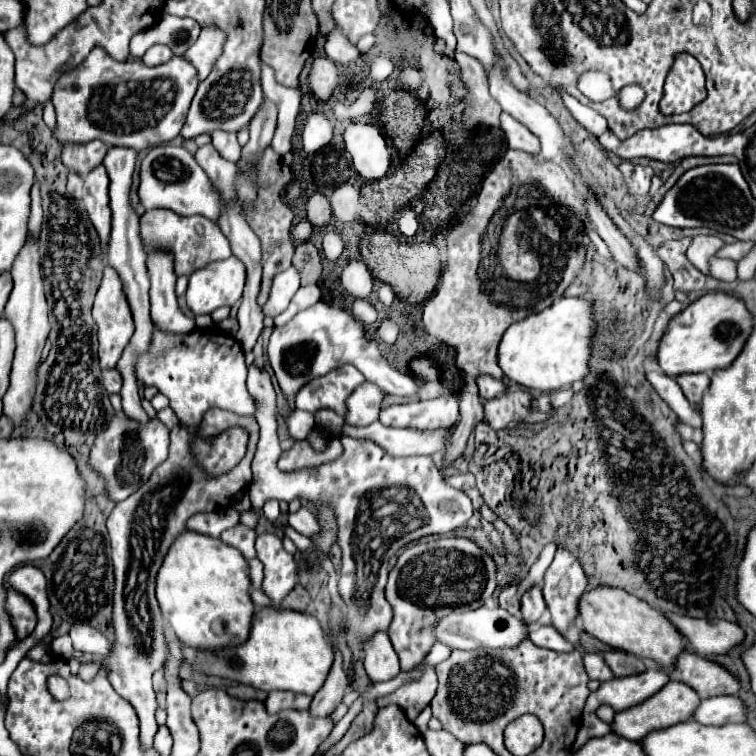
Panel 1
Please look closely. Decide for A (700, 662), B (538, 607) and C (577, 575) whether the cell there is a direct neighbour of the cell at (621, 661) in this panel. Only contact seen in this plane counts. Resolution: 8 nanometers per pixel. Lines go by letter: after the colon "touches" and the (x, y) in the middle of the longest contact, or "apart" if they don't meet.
A: apart
B: apart
C: apart

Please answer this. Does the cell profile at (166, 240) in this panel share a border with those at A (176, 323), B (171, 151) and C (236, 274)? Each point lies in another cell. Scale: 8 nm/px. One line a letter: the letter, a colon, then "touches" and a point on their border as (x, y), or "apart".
A: touches (171, 255)
B: touches (182, 214)
C: touches (208, 263)

